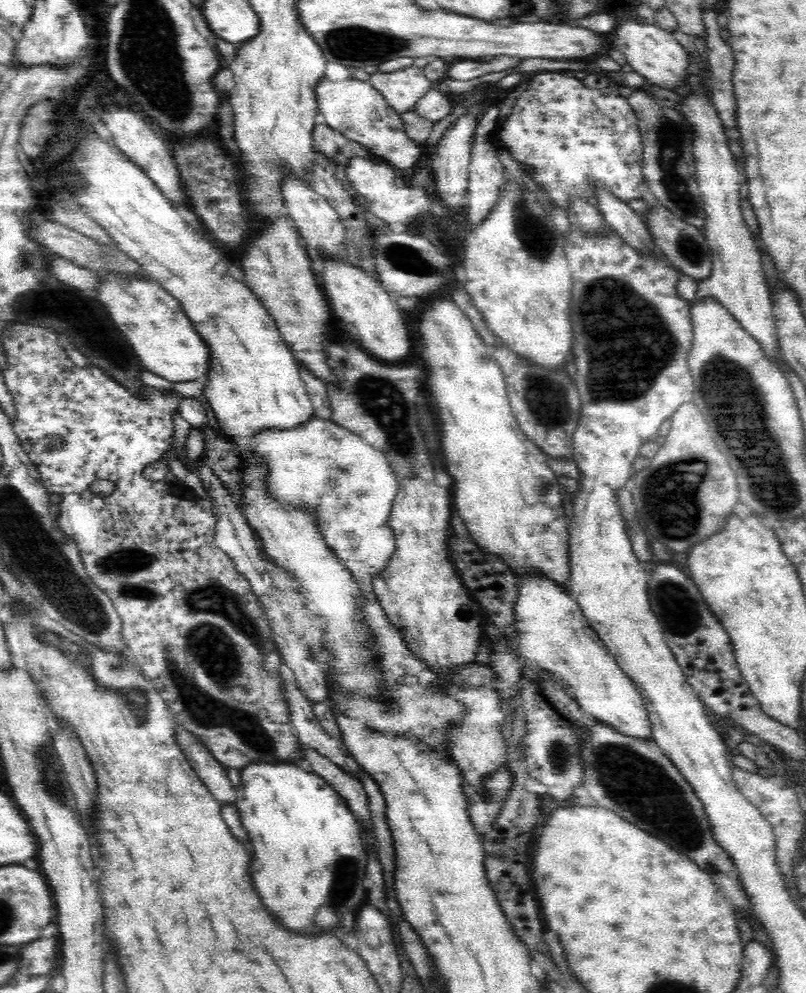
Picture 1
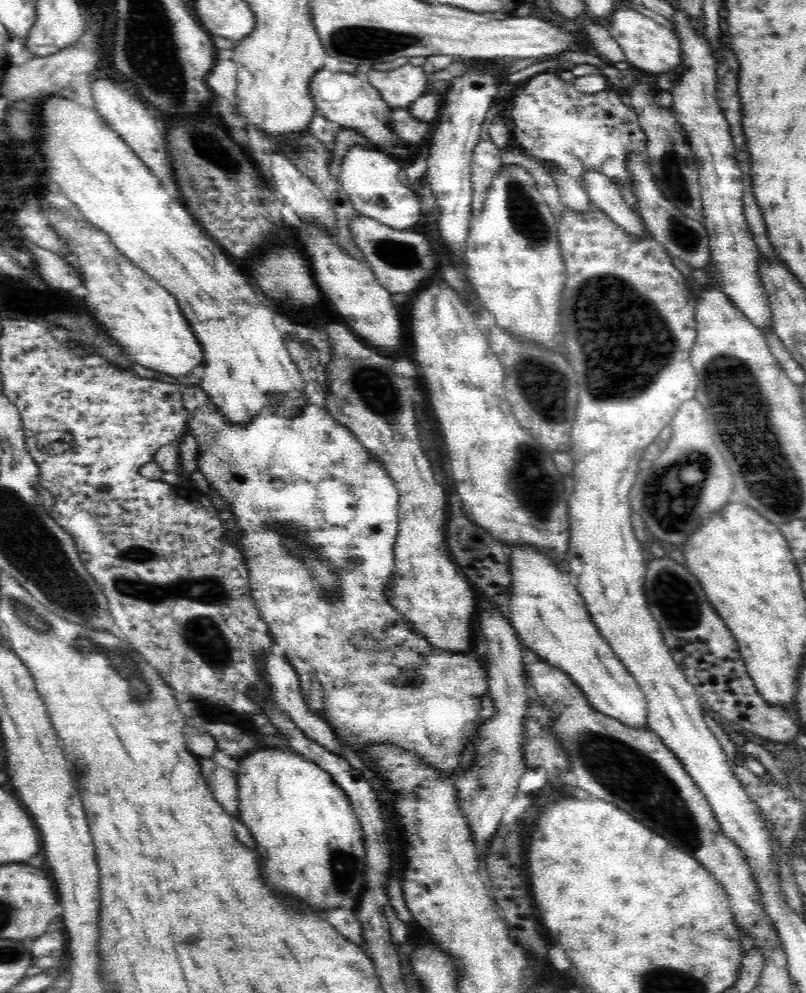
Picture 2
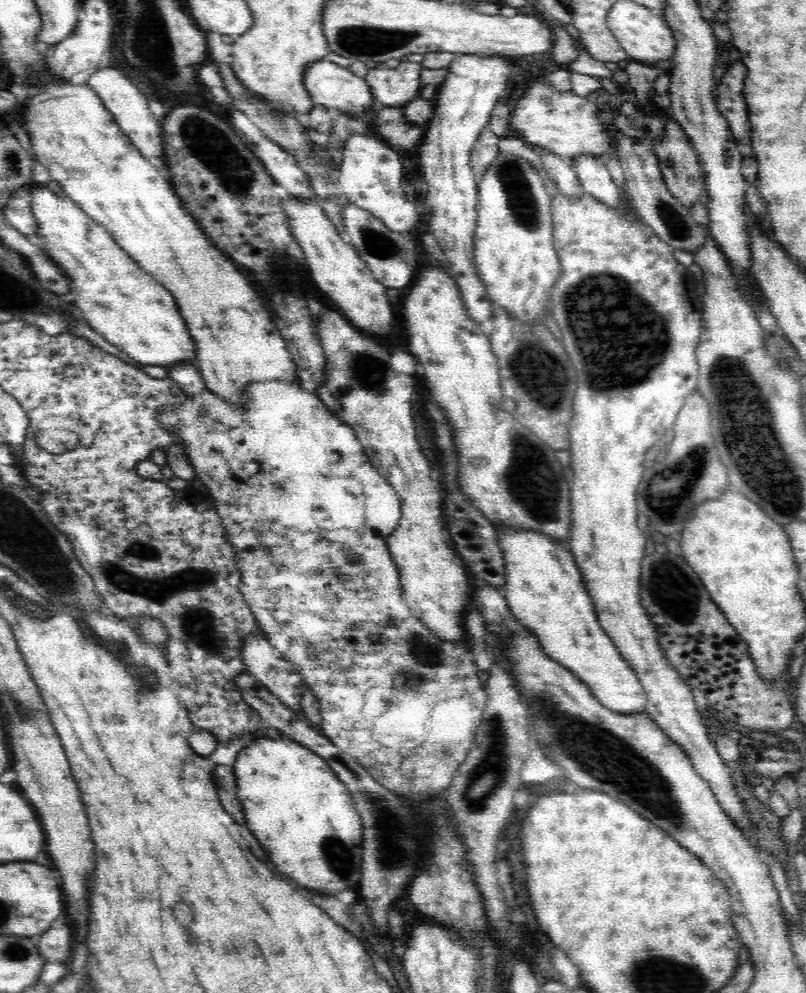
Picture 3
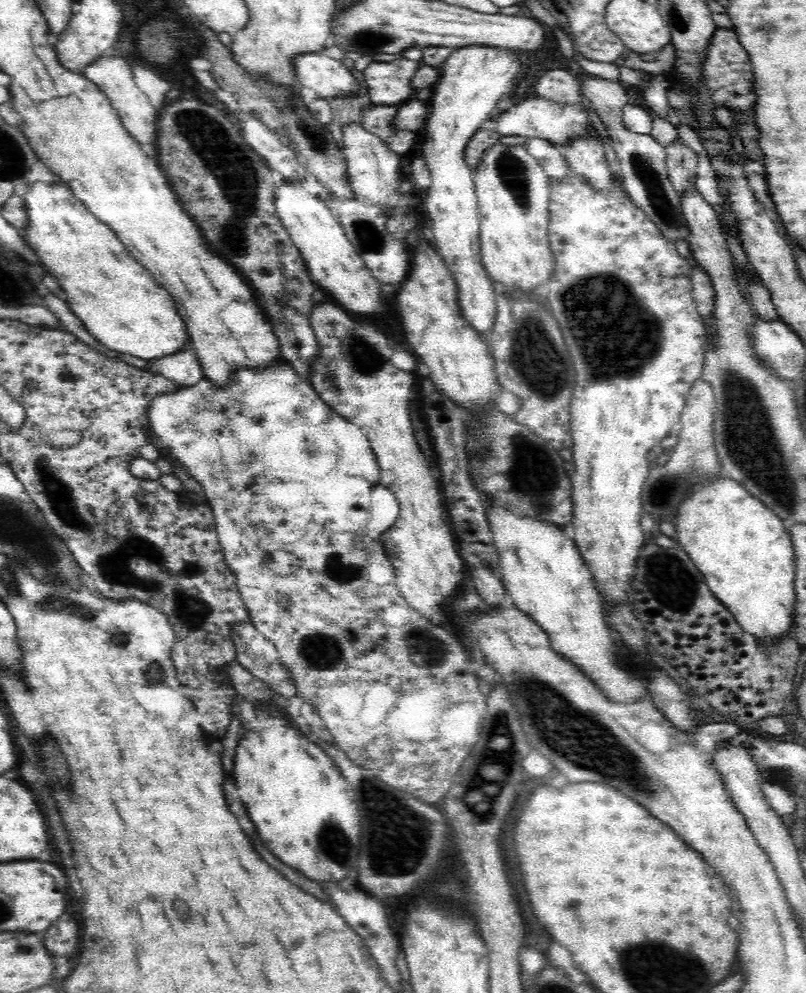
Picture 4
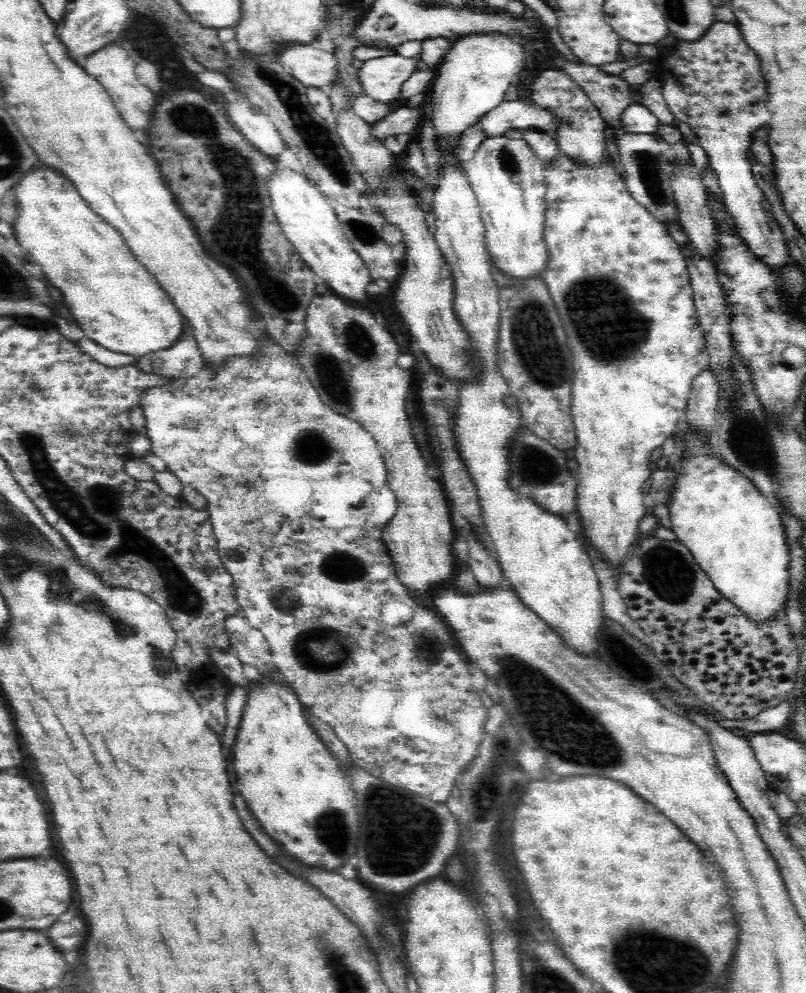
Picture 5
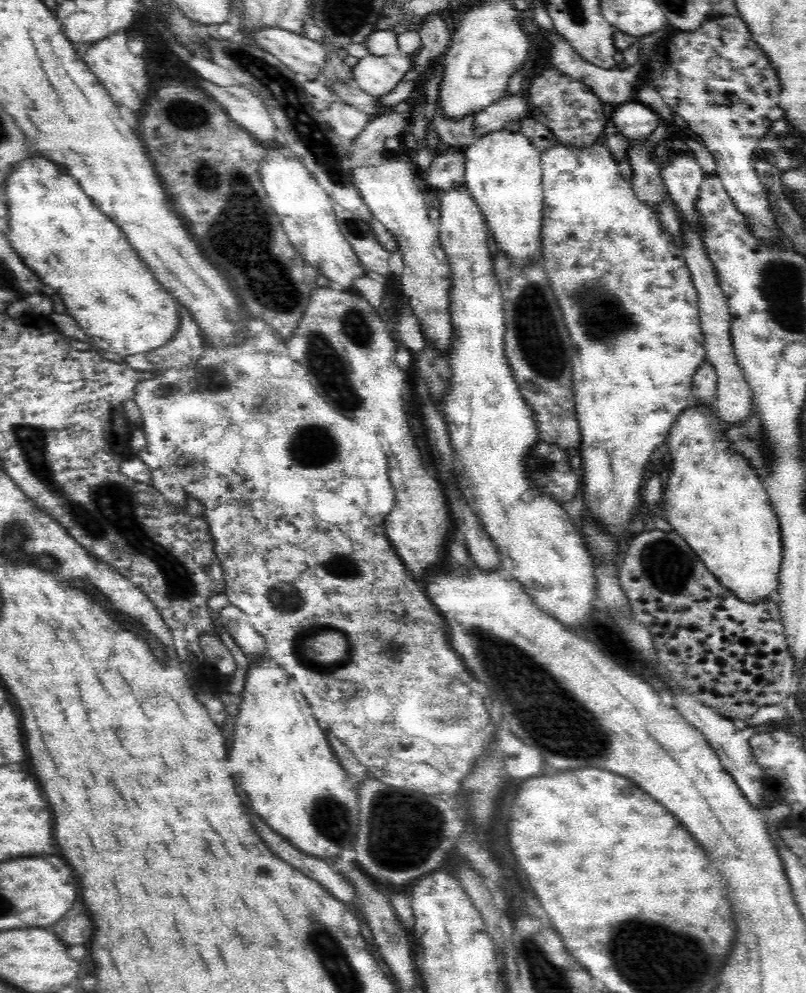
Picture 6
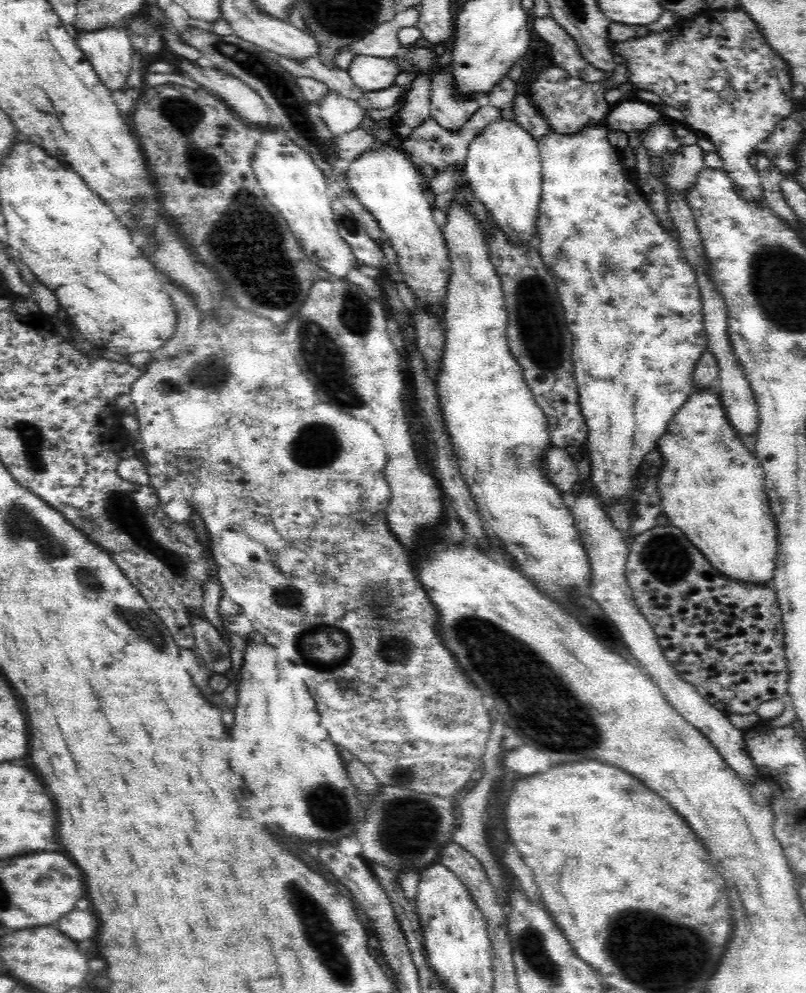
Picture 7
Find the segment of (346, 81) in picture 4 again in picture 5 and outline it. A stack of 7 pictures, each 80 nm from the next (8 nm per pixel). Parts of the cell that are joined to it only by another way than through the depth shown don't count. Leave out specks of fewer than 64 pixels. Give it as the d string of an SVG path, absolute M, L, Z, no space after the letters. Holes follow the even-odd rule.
M286 43L275 58L307 87L322 88L339 79L336 57L312 43Z

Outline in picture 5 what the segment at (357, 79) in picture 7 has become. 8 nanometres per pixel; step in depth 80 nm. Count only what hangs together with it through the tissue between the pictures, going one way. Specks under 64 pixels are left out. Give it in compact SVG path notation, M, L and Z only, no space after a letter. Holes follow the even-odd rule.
M400 55L380 56L364 61L357 69L364 95L388 104L402 99L400 91L408 77L418 70L419 58Z

